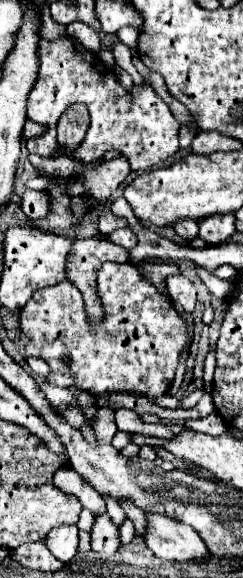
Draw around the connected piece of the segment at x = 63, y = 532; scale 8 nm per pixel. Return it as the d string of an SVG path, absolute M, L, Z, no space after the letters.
M60 526L50 532L50 536L44 540L48 550L60 560L60 562L70 562L76 554L78 546L78 528L76 526Z

